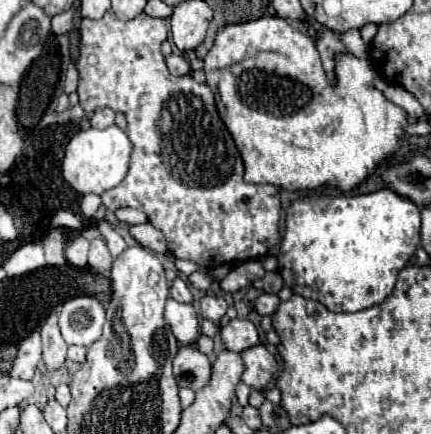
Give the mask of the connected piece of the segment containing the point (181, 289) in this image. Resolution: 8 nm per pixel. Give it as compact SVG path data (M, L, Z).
M177 277L177 279L173 281L173 285L171 285L171 297L177 299L177 301L181 301L181 303L191 303L191 301L193 301L193 295L191 295L189 287L187 287L185 281L179 279L179 277Z

